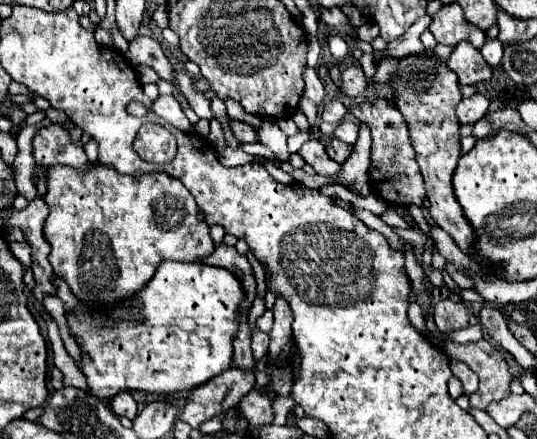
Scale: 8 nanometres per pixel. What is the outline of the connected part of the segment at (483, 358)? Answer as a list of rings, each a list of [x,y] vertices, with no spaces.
[[[446,342],[444,350],[450,358],[466,362],[480,376],[480,388],[470,396],[470,406],[484,410],[488,402],[502,400],[506,394],[510,394],[510,382],[514,380],[514,374],[508,370],[504,352],[498,350],[492,342]]]

